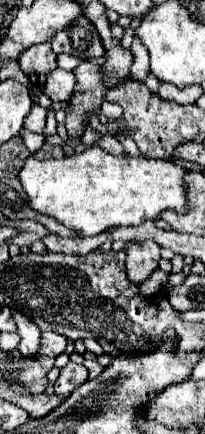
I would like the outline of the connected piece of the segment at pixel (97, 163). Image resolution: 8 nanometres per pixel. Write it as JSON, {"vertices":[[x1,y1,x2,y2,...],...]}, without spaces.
{"vertices":[[92,146,80,154,66,156,62,160,36,160,28,158,20,170,20,182,28,196,32,210,56,218,62,226,76,232,80,238,96,236,114,226,136,226,146,220,156,220,164,210,186,212,186,188,184,188,186,168,168,162,168,160,150,160,150,158,126,158,112,156,106,150]]}

